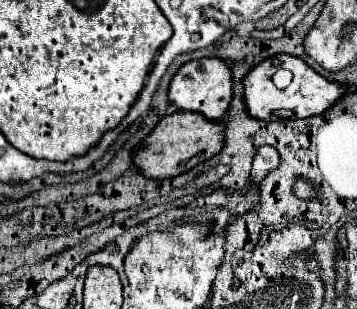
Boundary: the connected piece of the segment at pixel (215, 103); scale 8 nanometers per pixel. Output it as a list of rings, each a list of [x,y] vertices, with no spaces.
[[[210,56],[186,62],[172,78],[168,98],[170,104],[178,106],[180,110],[192,110],[204,114],[210,120],[220,120],[222,116],[226,116],[226,110],[230,110],[230,98],[232,98],[232,70],[228,60]]]

